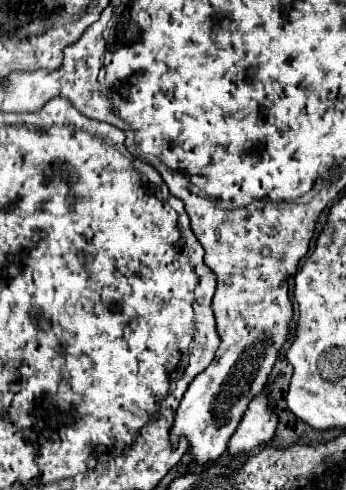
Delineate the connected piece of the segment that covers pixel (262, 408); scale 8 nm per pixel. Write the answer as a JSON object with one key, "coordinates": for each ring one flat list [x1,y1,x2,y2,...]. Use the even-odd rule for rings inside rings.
{"coordinates":[[261,393,245,411,235,435,231,437,231,443,227,447,229,455,237,453,249,453,255,447,267,443,275,435,277,417,271,415,267,407,267,397]]}

